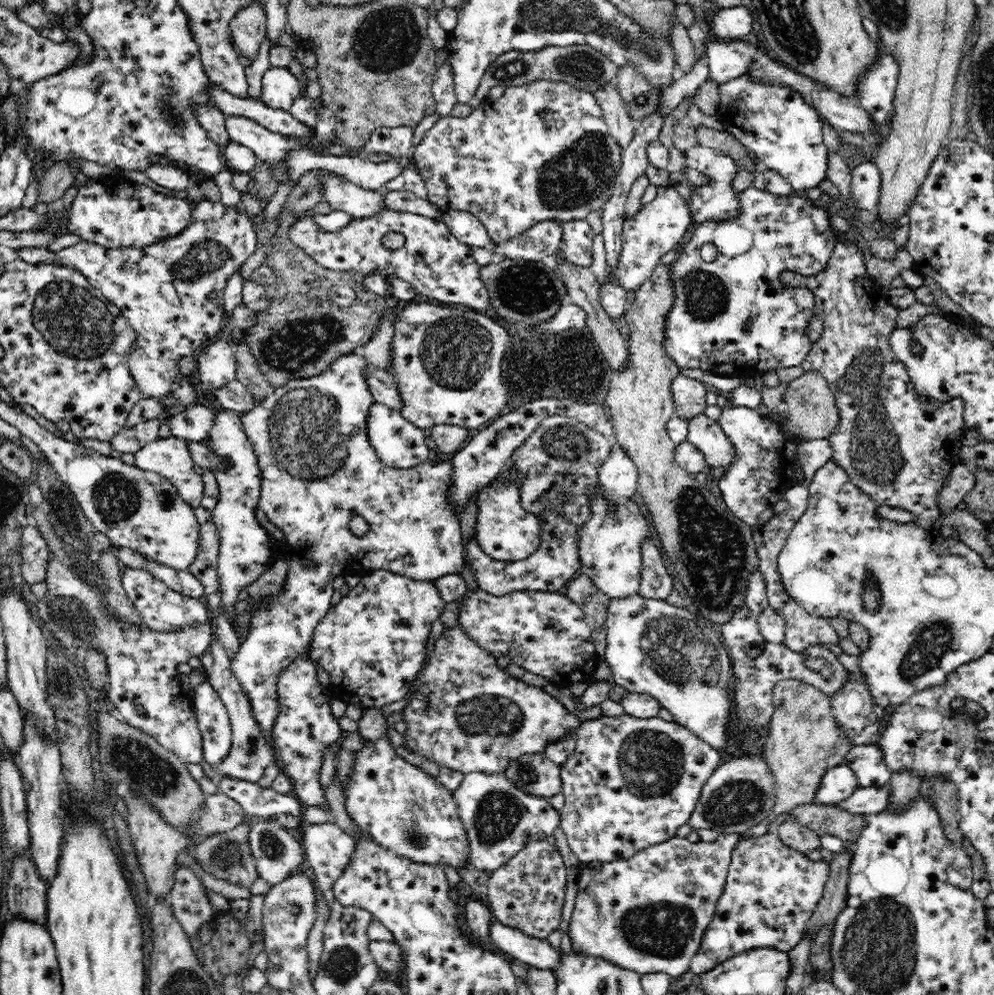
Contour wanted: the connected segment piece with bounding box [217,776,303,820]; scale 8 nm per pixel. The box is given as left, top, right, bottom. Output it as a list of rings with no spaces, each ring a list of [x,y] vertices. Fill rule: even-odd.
[[[221,776],[217,783],[218,792],[238,802],[242,810],[253,820],[273,819],[282,813],[302,817],[300,801],[296,800],[294,794],[280,794],[271,786],[262,788],[256,783],[230,776]]]

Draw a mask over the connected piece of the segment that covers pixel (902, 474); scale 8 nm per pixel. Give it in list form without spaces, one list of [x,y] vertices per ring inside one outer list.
[[[837,239],[824,271],[814,276],[784,271],[780,274],[780,281],[790,288],[808,288],[815,296],[815,313],[823,320],[823,332],[811,346],[801,367],[805,372],[820,372],[836,397],[840,420],[836,430],[827,438],[832,445],[830,459],[842,467],[852,483],[878,506],[908,510],[917,516],[916,525],[933,530],[934,521],[940,516],[939,490],[947,483],[952,468],[961,466],[959,454],[963,445],[959,441],[964,434],[965,402],[960,398],[942,404],[930,403],[916,395],[908,370],[889,343],[896,328],[898,310],[892,309],[878,296],[880,290],[867,274],[863,250],[857,242]]]

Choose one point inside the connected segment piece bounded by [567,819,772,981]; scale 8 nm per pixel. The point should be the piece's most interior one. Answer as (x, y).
(648, 914)

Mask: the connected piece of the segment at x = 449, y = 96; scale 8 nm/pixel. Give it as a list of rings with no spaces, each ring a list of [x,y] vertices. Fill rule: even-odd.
[[[449,57],[440,68],[437,68],[431,91],[435,100],[435,113],[442,118],[450,116],[452,108],[456,106],[459,100],[455,93],[455,84]]]

